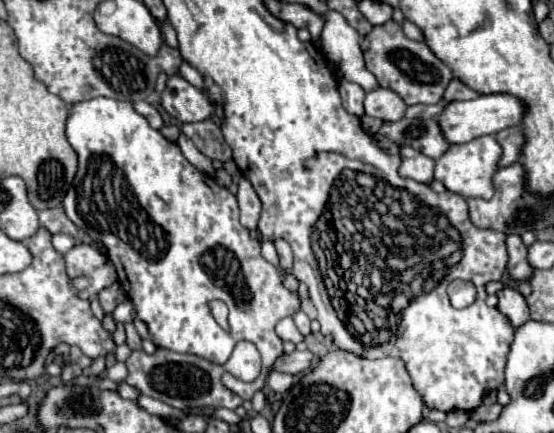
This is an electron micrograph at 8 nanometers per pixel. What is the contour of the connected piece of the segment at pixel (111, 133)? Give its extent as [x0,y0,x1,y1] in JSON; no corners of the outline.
[63,98,301,400]

